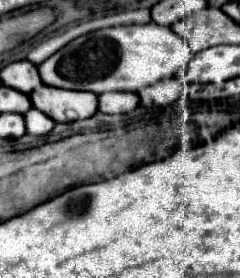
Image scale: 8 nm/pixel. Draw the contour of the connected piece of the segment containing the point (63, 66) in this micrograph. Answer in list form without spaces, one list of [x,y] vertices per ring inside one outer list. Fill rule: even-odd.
[[[146,23],[146,25],[106,27],[82,35],[64,45],[52,57],[48,57],[42,65],[38,65],[38,71],[42,81],[50,87],[90,91],[96,95],[102,95],[106,91],[136,93],[138,89],[154,85],[160,79],[174,77],[178,69],[188,65],[190,59],[192,59],[190,47],[170,27]],[[98,39],[116,39],[116,41],[98,41]]]

